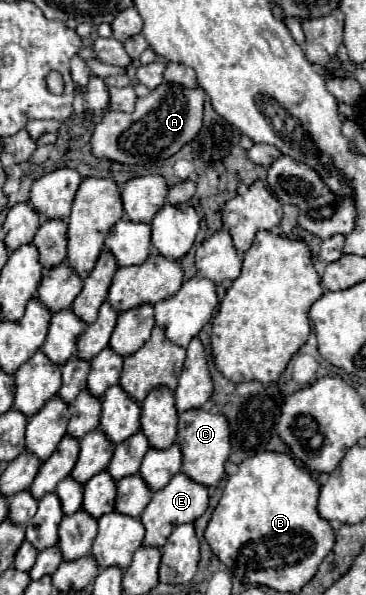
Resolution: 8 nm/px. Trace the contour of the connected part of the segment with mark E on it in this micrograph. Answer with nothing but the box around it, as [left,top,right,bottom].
[141,472,209,548]

